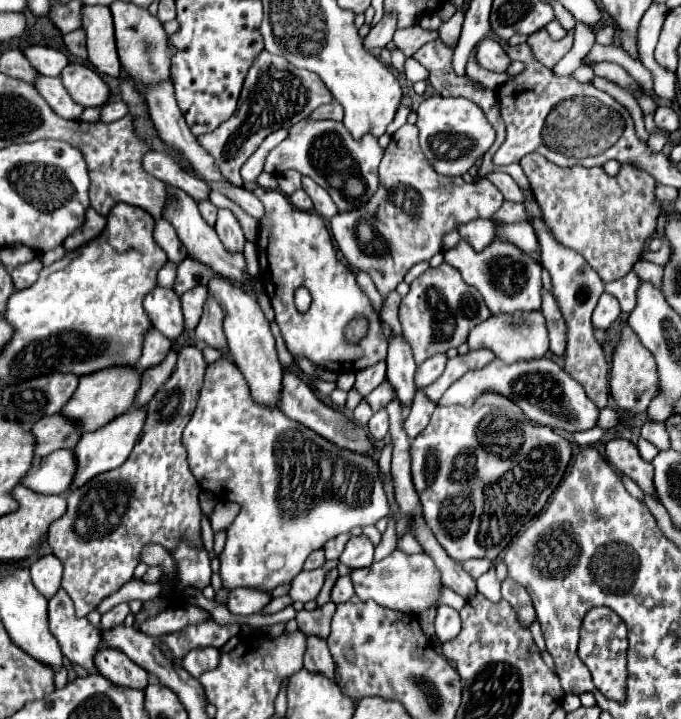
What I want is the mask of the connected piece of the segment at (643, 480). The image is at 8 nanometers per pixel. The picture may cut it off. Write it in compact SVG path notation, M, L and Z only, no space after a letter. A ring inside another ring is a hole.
M613 438L605 446L605 456L611 466L615 466L619 472L633 478L645 494L655 496L653 466L651 466L651 462L645 462L641 458L641 454L633 442L629 442L625 438Z

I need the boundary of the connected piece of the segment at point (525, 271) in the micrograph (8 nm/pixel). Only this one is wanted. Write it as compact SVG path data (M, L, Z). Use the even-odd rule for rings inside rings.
M461 240L457 246L445 250L443 256L447 264L457 268L465 276L465 280L481 292L493 316L535 312L541 308L541 264L525 256L513 244L495 240L483 252L475 252L465 240ZM497 262L499 262L499 272L497 272Z

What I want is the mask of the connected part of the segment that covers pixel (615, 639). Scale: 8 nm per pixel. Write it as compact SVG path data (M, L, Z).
M599 606L585 614L577 653L589 668L595 687L604 696L619 702L627 698L627 626L611 608Z

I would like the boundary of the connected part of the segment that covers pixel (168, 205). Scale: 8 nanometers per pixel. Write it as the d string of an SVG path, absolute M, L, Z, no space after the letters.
M167 186L165 190L167 190L167 202L165 202L165 208L163 208L163 218L169 220L173 224L173 228L177 230L177 236L183 242L185 250L187 250L187 256L197 260L197 262L207 264L209 268L213 268L221 276L229 276L229 278L235 278L235 280L249 278L249 274L245 272L245 258L243 258L243 254L229 254L221 246L221 240L217 238L215 230L201 218L199 210L197 210L197 202L187 192L183 192L181 188Z

